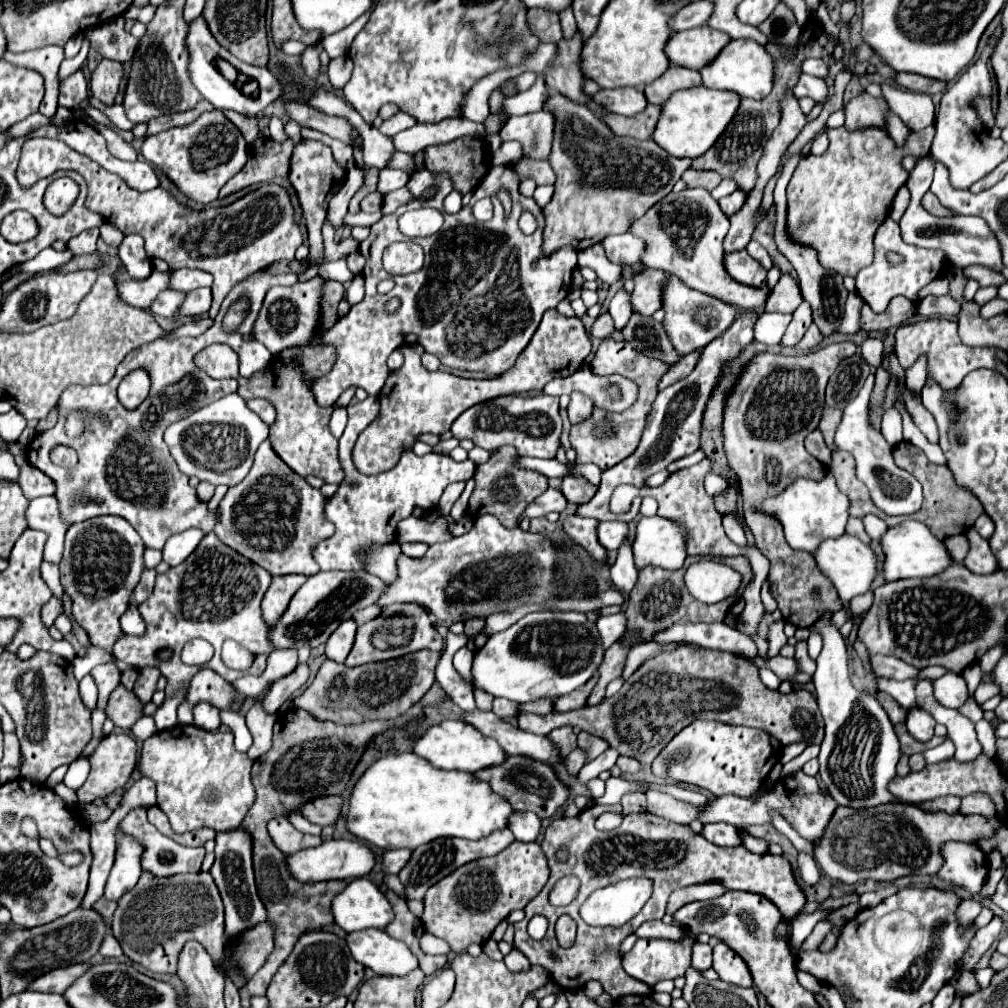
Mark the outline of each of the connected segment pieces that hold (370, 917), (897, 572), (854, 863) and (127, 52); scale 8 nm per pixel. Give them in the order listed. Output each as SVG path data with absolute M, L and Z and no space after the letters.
M353 880L333 900L333 916L345 932L359 932L367 928L385 930L395 914L387 896L369 880Z
M905 520L899 526L893 526L887 530L887 534L881 540L883 552L885 552L885 578L901 580L901 578L925 578L925 576L937 576L939 572L945 572L953 558L945 548L943 540L937 540L933 532L917 520Z
M903 802L879 804L861 810L839 806L823 840L819 842L819 848L815 848L815 860L825 876L845 884L865 882L867 878L893 882L913 874L935 876L943 866L941 846L945 842L957 840L979 846L981 840L991 838L1001 826L1003 824L997 816L987 818L979 814L965 816L961 812L931 812Z
M119 16L115 20L107 20L107 24L89 28L85 36L89 36L91 46L103 56L117 62L131 62L135 56L135 50L139 46L139 40L133 38L123 28L125 20Z

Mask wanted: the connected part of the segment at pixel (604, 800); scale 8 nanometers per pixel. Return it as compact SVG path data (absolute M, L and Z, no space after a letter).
M610 777L605 784L605 793L595 801L597 804L617 804L620 803L622 796L628 792L643 792L636 781L626 781Z

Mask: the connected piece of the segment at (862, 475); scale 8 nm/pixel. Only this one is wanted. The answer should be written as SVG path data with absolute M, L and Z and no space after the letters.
M871 374L861 388L859 396L849 402L849 406L843 412L841 424L835 432L835 446L837 450L847 450L853 454L857 462L857 478L869 488L871 500L877 508L881 508L889 516L903 516L903 514L915 514L921 508L921 484L905 470L899 470L891 456L891 446L885 442L885 438L871 428L869 422L869 396L875 384L875 374Z

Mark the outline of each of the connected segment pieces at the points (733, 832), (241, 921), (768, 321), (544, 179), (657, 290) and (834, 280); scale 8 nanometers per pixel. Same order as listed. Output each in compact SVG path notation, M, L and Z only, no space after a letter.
M703 824L699 834L717 846L739 846L739 830L731 824Z
M237 828L237 832L217 834L215 840L217 840L215 864L211 866L211 876L225 904L225 934L235 936L235 932L243 932L243 928L249 928L251 924L259 924L259 920L265 920L267 910L255 888L251 864L251 836L247 836L241 828Z
M763 312L755 322L755 340L761 344L779 344L787 326L791 322L791 314L769 314Z
M519 160L513 164L515 174L519 176L519 180L525 178L533 178L539 186L541 184L555 184L555 172L551 168L549 162L545 160Z
M647 268L645 272L633 276L635 282L633 296L631 296L633 310L645 316L651 316L655 310L659 310L663 306L663 290L667 278L669 278L667 272L653 270L653 268Z
M795 154L791 156L787 162L785 162L785 168L783 168L783 174L781 178L777 180L777 186L775 186L775 210L777 210L777 224L775 224L775 244L779 248L781 254L787 256L787 260L793 264L797 276L799 276L799 284L801 284L801 292L803 292L803 298L811 304L813 308L813 322L817 324L817 328L821 330L823 336L831 336L837 332L841 320L843 320L843 314L845 314L845 300L847 300L847 288L843 286L843 276L839 276L837 272L831 272L829 268L821 266L819 262L819 256L817 256L817 250L807 246L807 244L799 244L791 238L789 230L787 230L787 198L785 198L785 188L791 180L791 174L795 170L795 166L799 164L801 160L801 154Z

